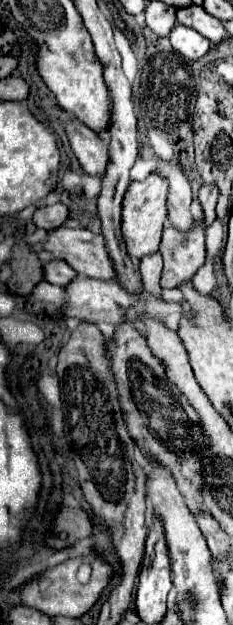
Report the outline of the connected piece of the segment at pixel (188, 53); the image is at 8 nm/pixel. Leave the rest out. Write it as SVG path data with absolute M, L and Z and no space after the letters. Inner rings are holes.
M177 25L175 31L171 31L169 39L173 49L179 51L185 59L201 59L211 49L211 41L207 37L183 25Z

